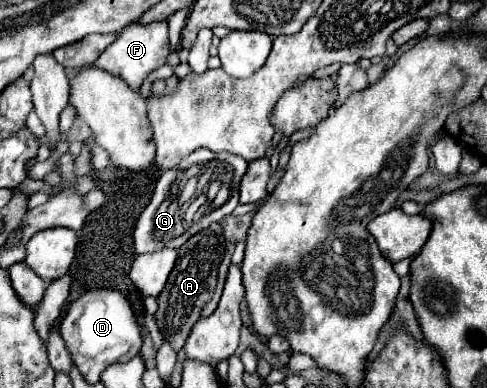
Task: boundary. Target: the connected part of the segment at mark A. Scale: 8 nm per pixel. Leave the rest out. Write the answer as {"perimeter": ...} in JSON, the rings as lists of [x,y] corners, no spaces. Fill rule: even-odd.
{"perimeter":[[[211,224],[209,228],[197,232],[177,250],[175,268],[171,270],[169,280],[157,298],[159,310],[155,314],[159,330],[165,336],[165,340],[173,346],[173,350],[183,348],[191,326],[199,320],[203,306],[211,300],[217,282],[217,268],[223,260],[223,254],[225,254],[225,238],[223,228],[219,224]]]}

